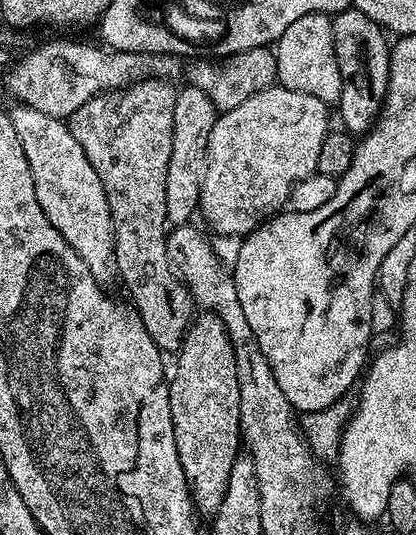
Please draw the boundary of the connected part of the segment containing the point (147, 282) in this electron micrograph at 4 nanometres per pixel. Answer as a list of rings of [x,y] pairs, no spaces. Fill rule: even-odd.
[[[141,80],[138,84],[132,84],[129,88],[120,88],[114,92],[100,92],[91,102],[83,102],[79,110],[69,117],[67,123],[71,134],[75,134],[75,142],[83,146],[83,154],[87,154],[87,162],[95,166],[95,174],[99,174],[99,182],[103,182],[103,190],[107,194],[107,202],[111,206],[111,218],[113,219],[113,264],[116,275],[121,276],[125,288],[129,291],[128,299],[132,307],[140,316],[143,326],[151,334],[151,338],[157,347],[165,350],[170,344],[173,350],[180,349],[181,341],[185,338],[185,332],[193,322],[195,305],[193,298],[187,298],[189,292],[183,292],[177,288],[173,290],[173,284],[169,284],[167,292],[169,298],[161,300],[163,284],[159,284],[159,276],[147,276],[149,274],[149,262],[155,260],[155,250],[159,246],[169,246],[167,239],[167,174],[171,162],[171,142],[173,141],[173,127],[175,126],[175,98],[178,89],[168,80]]]

